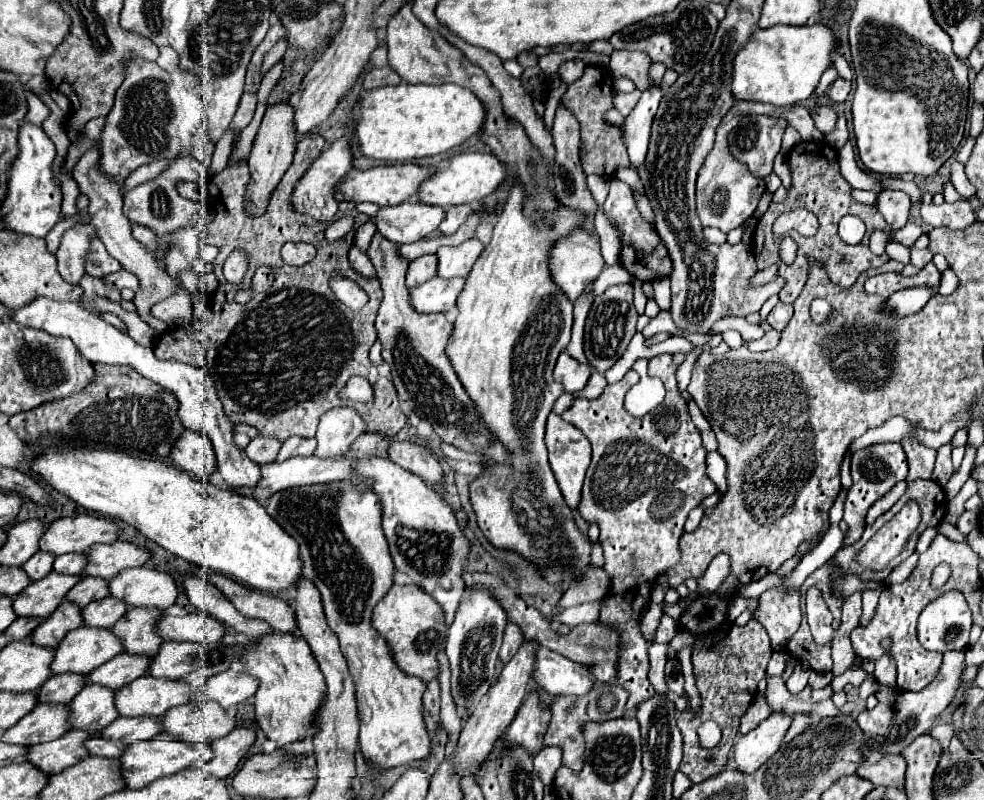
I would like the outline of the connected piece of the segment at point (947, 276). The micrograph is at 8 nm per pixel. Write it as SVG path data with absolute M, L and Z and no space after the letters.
M947 268L941 273L939 293L941 295L950 295L959 286L959 280L952 269Z

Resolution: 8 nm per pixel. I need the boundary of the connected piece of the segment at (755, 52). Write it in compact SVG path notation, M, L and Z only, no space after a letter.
M821 23L815 25L775 25L769 29L753 29L753 37L739 49L737 57L733 59L733 83L731 91L737 101L759 101L759 103L773 103L777 107L795 105L797 101L805 101L813 89L817 87L823 71L831 65L831 53L835 51L835 35Z

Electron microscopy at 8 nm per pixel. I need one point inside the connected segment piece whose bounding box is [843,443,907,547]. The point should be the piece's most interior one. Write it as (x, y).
(872, 470)

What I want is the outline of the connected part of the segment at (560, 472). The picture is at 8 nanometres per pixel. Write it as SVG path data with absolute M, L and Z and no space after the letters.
M551 413L547 417L547 435L545 435L545 443L547 443L547 449L549 449L549 463L551 463L551 469L555 473L555 479L559 483L559 489L569 505L569 509L577 509L577 505L581 503L581 487L583 487L583 479L585 479L585 471L589 467L589 461L591 461L591 445L589 441L585 439L585 435L565 423L561 419L561 415L557 413Z

